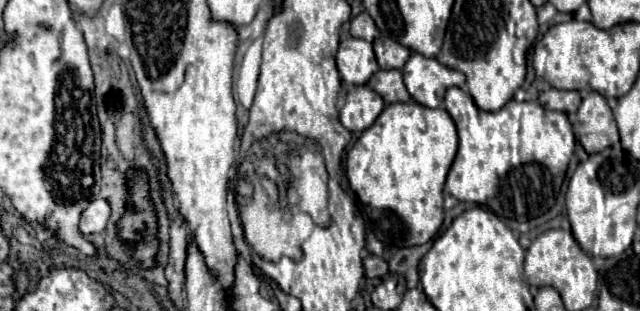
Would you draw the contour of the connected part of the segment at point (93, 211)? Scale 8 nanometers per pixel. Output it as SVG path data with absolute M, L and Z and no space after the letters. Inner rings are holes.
M94 199L92 205L88 205L88 209L82 213L80 219L80 231L84 235L92 235L92 233L102 233L106 223L110 217L110 205L104 199Z

